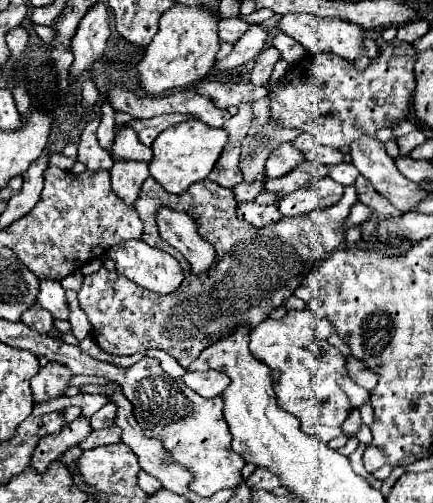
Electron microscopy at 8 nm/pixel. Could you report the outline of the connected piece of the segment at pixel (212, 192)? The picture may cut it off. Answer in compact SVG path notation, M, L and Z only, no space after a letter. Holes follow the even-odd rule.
M151 176L143 182L141 198L135 204L139 218L145 224L143 242L159 250L169 252L185 272L181 286L167 294L155 294L141 288L121 274L109 272L105 266L95 274L83 278L83 286L77 294L79 306L91 322L93 340L109 354L129 356L147 348L161 348L169 352L183 368L201 354L201 350L215 342L221 332L229 330L233 324L249 322L255 328L267 314L281 306L285 298L301 284L301 280L311 272L315 262L321 262L325 252L335 250L345 242L345 220L357 202L355 186L347 186L341 200L329 208L313 210L305 216L281 218L279 222L253 228L249 222L237 218L237 200L231 188L223 188L211 180L195 182L187 194L173 196L167 194ZM159 202L171 202L175 210L191 210L199 222L199 232L217 250L219 264L207 274L191 274L189 262L157 234L155 210Z

